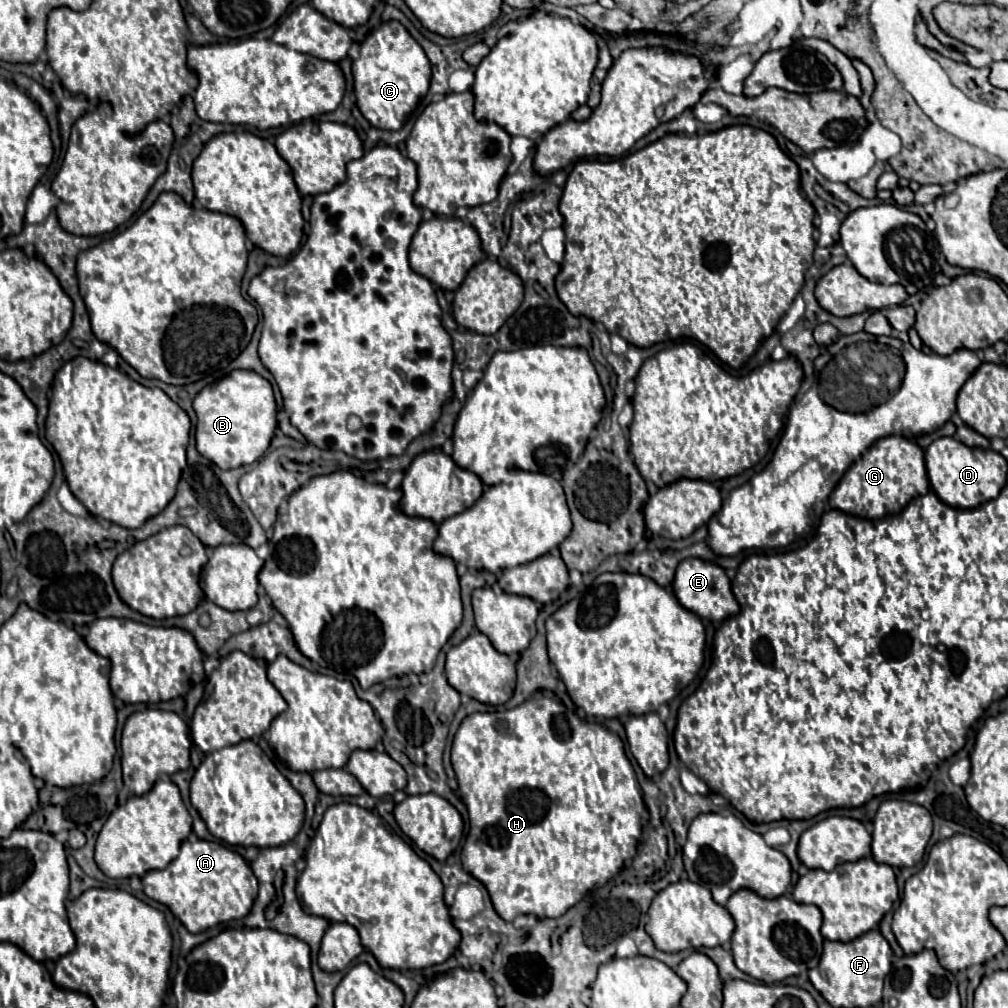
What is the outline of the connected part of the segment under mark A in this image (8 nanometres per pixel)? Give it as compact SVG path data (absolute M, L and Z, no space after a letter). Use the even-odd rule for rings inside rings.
M185 840L179 856L165 870L151 870L143 878L143 892L165 904L189 932L199 934L221 922L245 918L257 898L257 878L251 866L233 850L219 842Z

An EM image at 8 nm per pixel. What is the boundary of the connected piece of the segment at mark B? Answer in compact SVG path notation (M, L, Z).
M233 370L223 380L205 386L193 400L197 414L197 450L221 470L253 464L265 454L277 428L277 404L271 384L251 370Z

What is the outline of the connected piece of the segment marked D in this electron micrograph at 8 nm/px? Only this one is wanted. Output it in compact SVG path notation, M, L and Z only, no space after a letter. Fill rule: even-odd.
M957 438L935 440L925 450L925 466L933 492L943 502L947 502L947 506L955 506L961 510L977 508L979 504L997 498L1007 480L1007 462L999 452L969 448Z

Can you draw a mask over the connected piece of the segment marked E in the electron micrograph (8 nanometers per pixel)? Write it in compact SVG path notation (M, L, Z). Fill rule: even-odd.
M697 558L683 560L679 564L679 570L675 572L673 590L675 590L675 598L679 600L679 604L683 608L691 610L693 614L697 614L699 618L721 622L725 618L739 614L739 604L735 602L735 596L731 594L731 582L729 582L727 574L723 572L723 568L719 568L711 562L703 562Z

